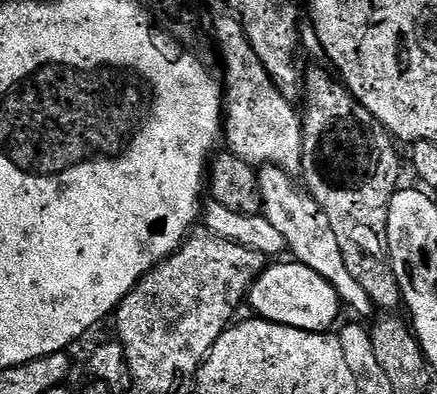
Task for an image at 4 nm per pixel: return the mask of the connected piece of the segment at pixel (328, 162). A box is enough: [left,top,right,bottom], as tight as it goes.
[300,70,402,312]

